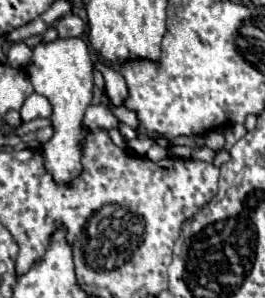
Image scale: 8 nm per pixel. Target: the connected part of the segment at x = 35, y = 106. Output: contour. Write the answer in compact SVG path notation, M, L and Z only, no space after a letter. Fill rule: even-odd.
M31 94L27 100L25 100L25 104L23 104L23 108L21 108L21 118L23 118L23 122L29 122L29 120L33 120L33 118L47 118L49 114L51 114L51 102L45 98L45 96L41 96L41 94Z

